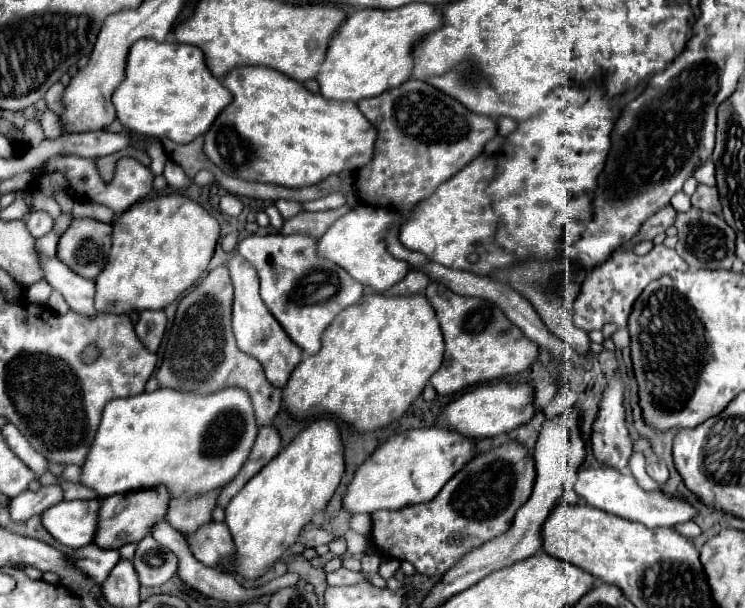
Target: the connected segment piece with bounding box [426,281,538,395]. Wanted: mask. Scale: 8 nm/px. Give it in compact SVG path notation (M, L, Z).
M430 281L426 297L436 311L446 343L444 363L430 377L432 387L440 395L452 395L476 383L502 379L506 375L518 375L538 359L538 347L526 339L524 333L512 325L504 311L500 311L500 307L494 303L450 293L448 287L444 287L440 281Z

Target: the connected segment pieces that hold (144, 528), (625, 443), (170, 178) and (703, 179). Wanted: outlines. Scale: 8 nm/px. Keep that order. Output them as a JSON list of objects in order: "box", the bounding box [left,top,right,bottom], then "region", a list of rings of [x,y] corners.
[{"box":[94,491,168,549],"region":[[[134,491],[128,495],[112,495],[108,499],[102,499],[94,545],[98,545],[100,549],[120,549],[126,543],[138,543],[148,535],[148,527],[152,527],[156,519],[166,517],[166,509],[168,509],[166,491]]]},{"box":[590,371,632,471],"region":[[[620,371],[614,373],[614,377],[608,381],[608,387],[604,389],[602,393],[602,399],[598,403],[598,415],[596,415],[596,421],[592,425],[592,435],[590,435],[590,447],[592,447],[592,453],[594,457],[608,465],[608,467],[614,467],[618,471],[626,471],[628,467],[628,457],[632,453],[632,439],[630,439],[630,429],[628,429],[628,409],[624,407],[624,381],[622,381],[622,375]]]},{"box":[163,160,190,189],"region":[[[172,160],[166,161],[163,176],[172,189],[184,189],[190,183],[188,177],[184,175],[183,169]]]},{"box":[694,161,716,187],"region":[[[706,161],[702,163],[696,173],[694,173],[694,179],[702,185],[708,185],[708,187],[714,187],[716,185],[716,179],[714,179],[714,163],[712,161]]]}]

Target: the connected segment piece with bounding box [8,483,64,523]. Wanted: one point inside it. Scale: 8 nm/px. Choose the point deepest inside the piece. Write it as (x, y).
(29, 503)

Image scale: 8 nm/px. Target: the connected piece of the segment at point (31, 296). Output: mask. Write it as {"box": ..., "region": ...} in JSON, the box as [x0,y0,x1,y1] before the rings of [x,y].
{"box":[26,281,52,305],"region":[[[46,281],[44,283],[34,283],[32,287],[26,289],[26,301],[36,303],[36,305],[46,305],[50,293],[52,293],[52,287]]]}

